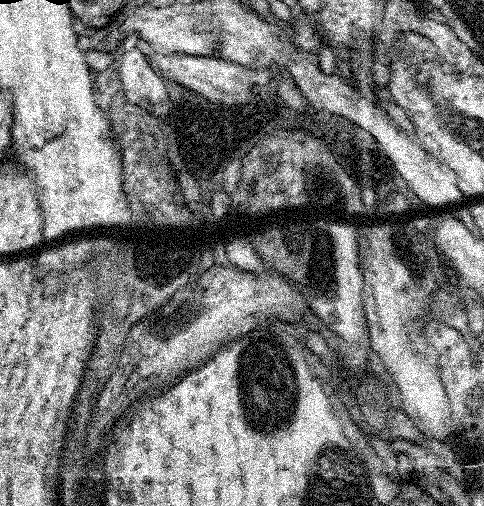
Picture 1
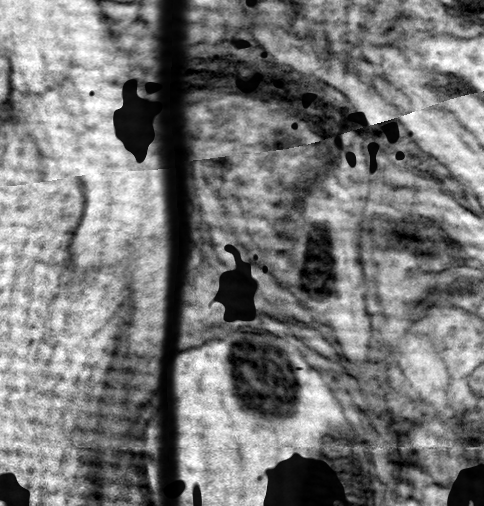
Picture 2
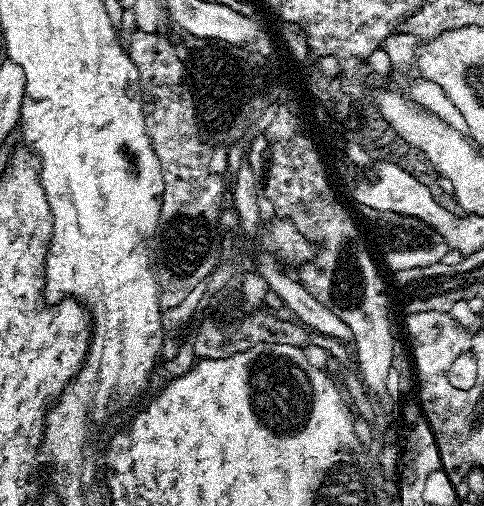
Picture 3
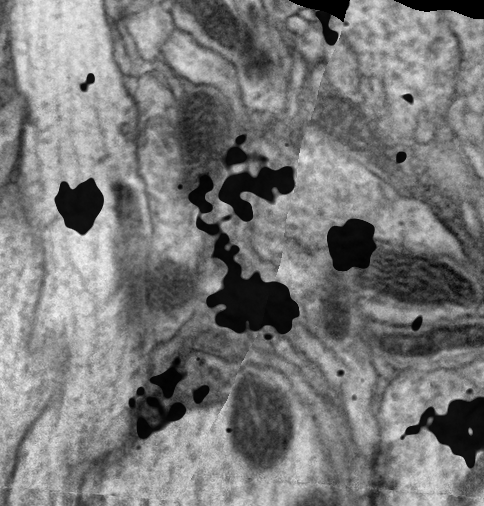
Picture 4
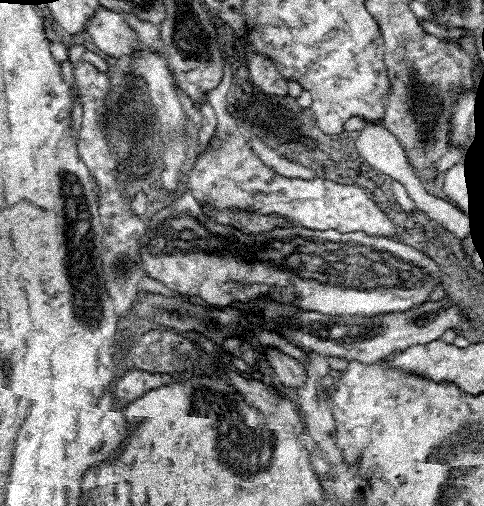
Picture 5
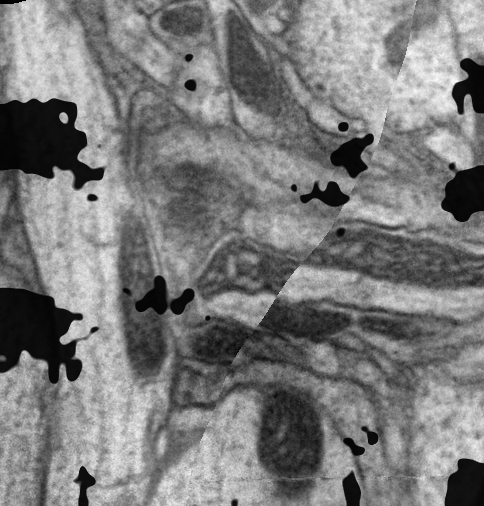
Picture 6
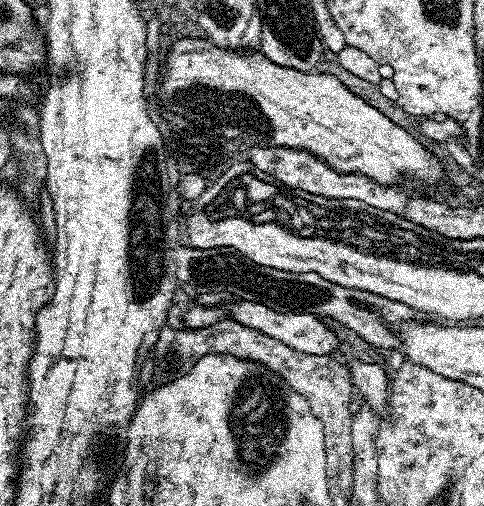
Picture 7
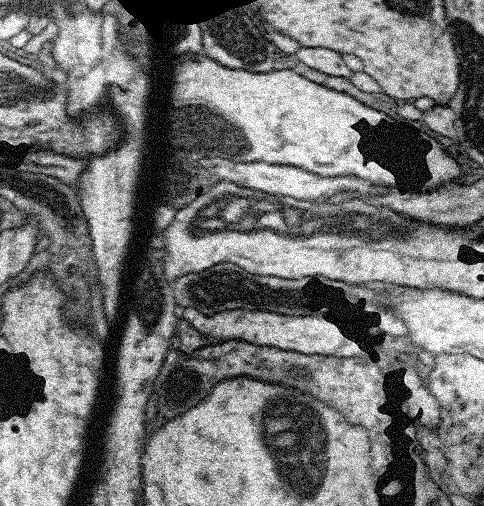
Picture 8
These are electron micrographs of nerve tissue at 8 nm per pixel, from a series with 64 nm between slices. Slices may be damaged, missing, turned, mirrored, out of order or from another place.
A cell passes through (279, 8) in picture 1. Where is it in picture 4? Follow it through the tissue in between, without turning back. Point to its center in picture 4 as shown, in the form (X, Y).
(294, 24)

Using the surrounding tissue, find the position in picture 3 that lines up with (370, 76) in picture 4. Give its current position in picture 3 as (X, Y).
(322, 60)

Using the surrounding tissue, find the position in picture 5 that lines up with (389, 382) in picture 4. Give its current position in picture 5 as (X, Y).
(340, 371)

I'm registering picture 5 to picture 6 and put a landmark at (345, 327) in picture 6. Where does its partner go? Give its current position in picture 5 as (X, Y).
(272, 328)

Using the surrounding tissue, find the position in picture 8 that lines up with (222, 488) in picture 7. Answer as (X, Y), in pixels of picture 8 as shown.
(271, 504)

